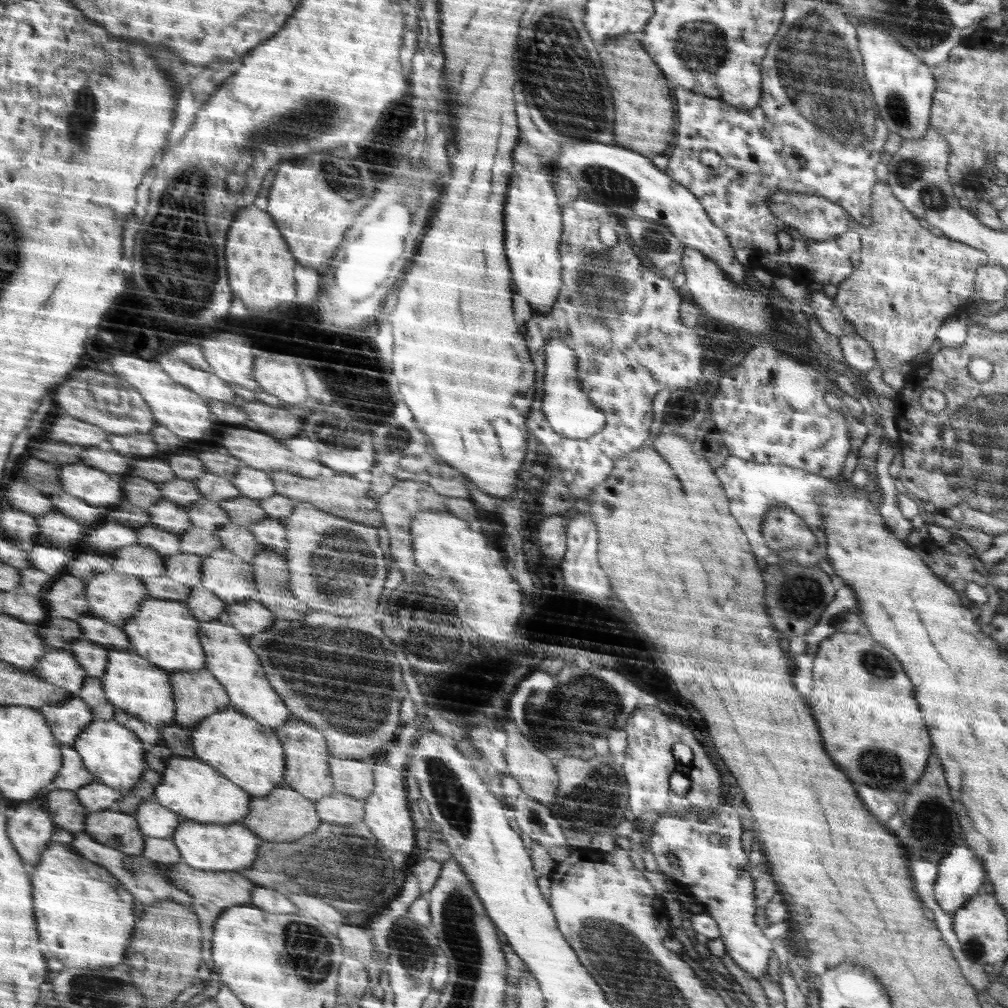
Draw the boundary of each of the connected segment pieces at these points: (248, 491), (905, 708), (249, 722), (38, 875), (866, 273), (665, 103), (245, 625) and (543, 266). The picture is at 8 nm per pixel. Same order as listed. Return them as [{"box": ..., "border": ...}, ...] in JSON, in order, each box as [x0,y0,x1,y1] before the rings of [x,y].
[{"box":[232,464,276,500],"border":[[[242,464],[240,472],[232,480],[240,487],[240,493],[244,497],[262,500],[262,498],[268,498],[268,496],[276,493],[274,483],[268,476],[267,471],[261,471]]]},{"box":[812,633,930,792],"border":[[[858,633],[834,634],[826,640],[820,642],[818,652],[816,652],[816,660],[814,660],[814,686],[812,686],[812,710],[816,712],[816,720],[820,720],[820,732],[824,732],[824,744],[828,744],[828,754],[832,756],[832,760],[836,760],[842,768],[846,768],[848,776],[852,776],[852,780],[856,780],[856,786],[860,784],[868,784],[872,788],[880,788],[886,792],[886,788],[892,788],[896,792],[908,790],[908,786],[916,784],[916,780],[922,776],[926,762],[928,762],[928,754],[930,754],[930,736],[926,730],[926,724],[922,720],[920,714],[920,706],[914,700],[914,686],[910,682],[910,678],[904,674],[900,662],[896,660],[895,654],[888,652],[879,641],[872,639],[870,636],[861,636]]]},{"box":[194,708,286,797],"border":[[[228,708],[209,716],[194,729],[194,746],[198,758],[210,763],[240,788],[248,788],[252,796],[265,797],[283,785],[286,757],[283,743],[274,729],[259,724],[253,717],[236,708]]]},{"box":[31,842,136,968],"border":[[[52,842],[42,861],[31,871],[35,885],[35,912],[40,924],[40,936],[48,942],[47,954],[64,960],[66,966],[102,968],[122,964],[136,928],[136,902],[133,892],[104,865],[76,851],[71,843]]]},{"box":[834,181,986,372],"border":[[[884,181],[875,185],[873,200],[874,222],[862,230],[860,264],[837,286],[834,304],[840,308],[842,317],[852,323],[857,330],[856,334],[868,341],[874,349],[878,361],[876,366],[884,372],[891,368],[898,370],[905,362],[927,353],[936,340],[936,331],[946,318],[953,315],[962,304],[976,297],[975,275],[986,258],[982,249],[948,237],[934,236],[932,232],[918,226],[916,215],[904,208],[903,202]]]},{"box":[600,34,674,158],"border":[[[632,34],[616,36],[616,46],[614,40],[604,44],[600,48],[600,60],[604,60],[604,68],[608,68],[612,92],[616,80],[616,144],[624,144],[624,148],[636,148],[635,152],[652,158],[656,154],[664,154],[674,140],[674,102],[662,70]]]},{"box":[219,600,275,636],"border":[[[258,600],[227,606],[226,613],[219,619],[234,624],[244,636],[261,634],[275,624],[275,614]]]},{"box":[504,168,563,313],"border":[[[522,168],[516,172],[516,180],[512,180],[508,188],[512,188],[512,192],[507,194],[507,214],[504,215],[507,221],[506,252],[512,276],[516,276],[516,290],[528,300],[531,309],[546,313],[555,306],[562,285],[558,246],[563,224],[558,196],[546,168],[537,172]]]}]

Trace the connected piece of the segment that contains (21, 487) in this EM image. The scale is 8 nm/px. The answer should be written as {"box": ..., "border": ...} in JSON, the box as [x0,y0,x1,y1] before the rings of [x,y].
{"box":[4,480,58,514],"border":[[[16,480],[4,490],[4,502],[10,508],[26,510],[30,514],[50,514],[58,512],[58,506],[50,500],[50,496],[32,490],[24,480]]]}

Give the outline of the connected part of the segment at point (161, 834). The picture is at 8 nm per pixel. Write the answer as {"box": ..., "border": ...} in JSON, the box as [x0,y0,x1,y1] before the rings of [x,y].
{"box":[136,800,184,839],"border":[[[148,800],[140,804],[136,818],[140,821],[148,837],[170,839],[179,831],[184,819],[179,812],[160,804],[158,800]]]}

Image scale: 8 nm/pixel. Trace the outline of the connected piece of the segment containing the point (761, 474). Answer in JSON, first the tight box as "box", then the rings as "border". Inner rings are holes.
{"box":[716,456,842,568],"border":[[[728,456],[724,465],[716,468],[716,476],[722,482],[724,492],[727,492],[728,500],[731,500],[731,512],[736,512],[736,520],[744,524],[744,532],[748,532],[748,540],[752,540],[752,548],[756,548],[756,556],[760,556],[768,564],[780,564],[784,560],[798,562],[804,568],[816,566],[820,560],[828,560],[826,548],[826,534],[824,534],[822,515],[820,515],[820,503],[816,501],[818,494],[824,492],[838,492],[842,484],[831,481],[827,477],[812,474],[791,466],[775,464],[756,464],[755,461],[744,460],[743,457]],[[776,503],[788,505],[795,513],[803,517],[804,522],[816,535],[818,546],[811,548],[792,548],[784,552],[772,552],[764,546],[762,540],[762,517],[776,506]]]}

